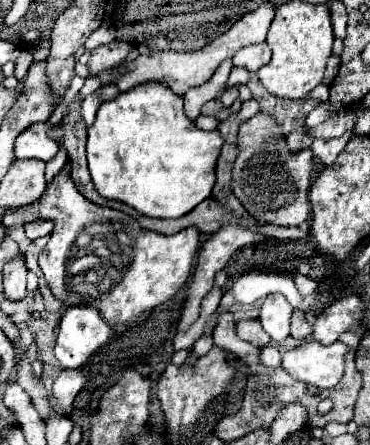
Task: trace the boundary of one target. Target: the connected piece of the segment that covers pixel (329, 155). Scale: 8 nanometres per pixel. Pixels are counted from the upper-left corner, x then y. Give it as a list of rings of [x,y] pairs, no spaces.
[[[345,131],[341,137],[335,139],[313,139],[311,151],[315,153],[315,157],[323,163],[323,165],[333,165],[337,155],[345,149],[345,145],[349,143],[353,131]]]

